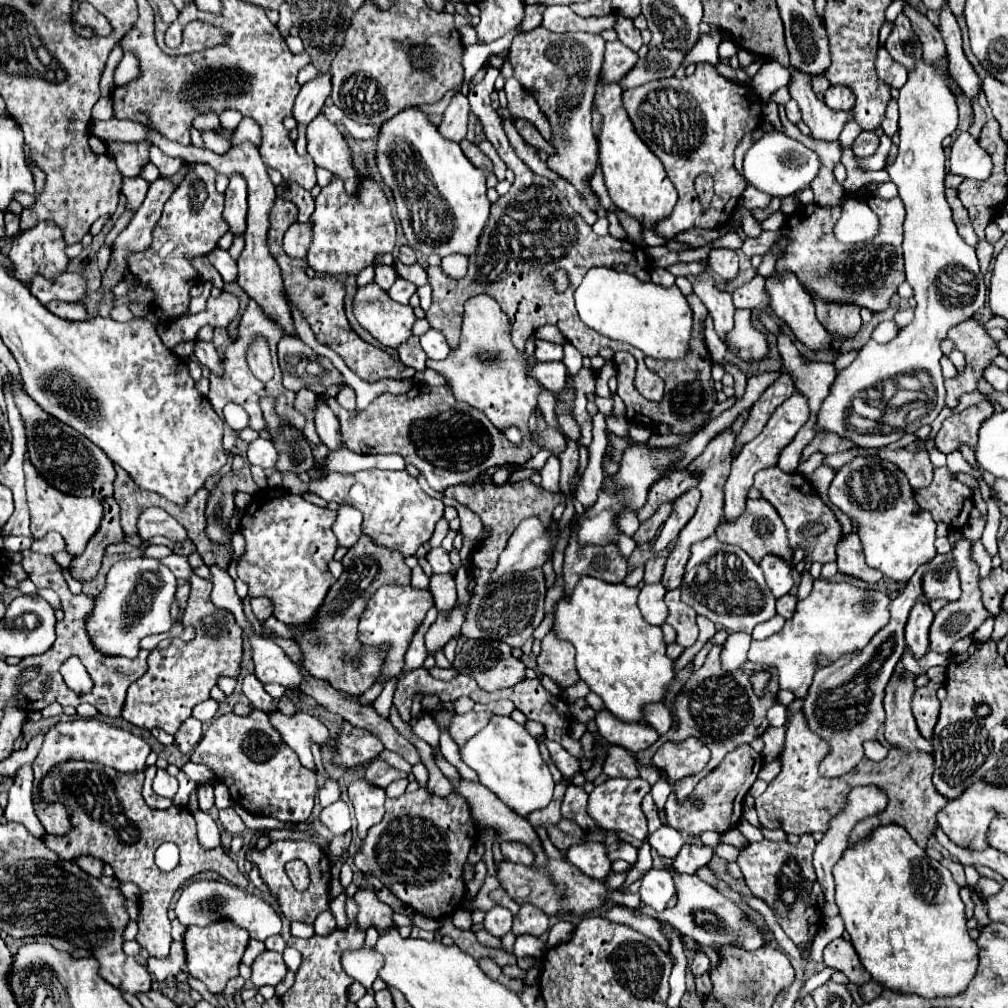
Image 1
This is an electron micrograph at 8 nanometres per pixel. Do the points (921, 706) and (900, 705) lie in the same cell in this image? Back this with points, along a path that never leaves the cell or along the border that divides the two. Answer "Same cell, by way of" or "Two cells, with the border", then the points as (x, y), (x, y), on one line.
Two cells, with the border (917, 688), (917, 690), (914, 692), (911, 701), (911, 709), (918, 730), (922, 733), (922, 736), (925, 739), (931, 741)

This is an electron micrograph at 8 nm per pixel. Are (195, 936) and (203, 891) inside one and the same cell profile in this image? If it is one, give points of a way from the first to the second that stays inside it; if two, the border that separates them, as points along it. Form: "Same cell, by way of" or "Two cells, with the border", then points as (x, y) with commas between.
Two cells, with the border (187, 927), (191, 925), (204, 927), (220, 916), (224, 921), (232, 921), (235, 925), (246, 929), (251, 939)

